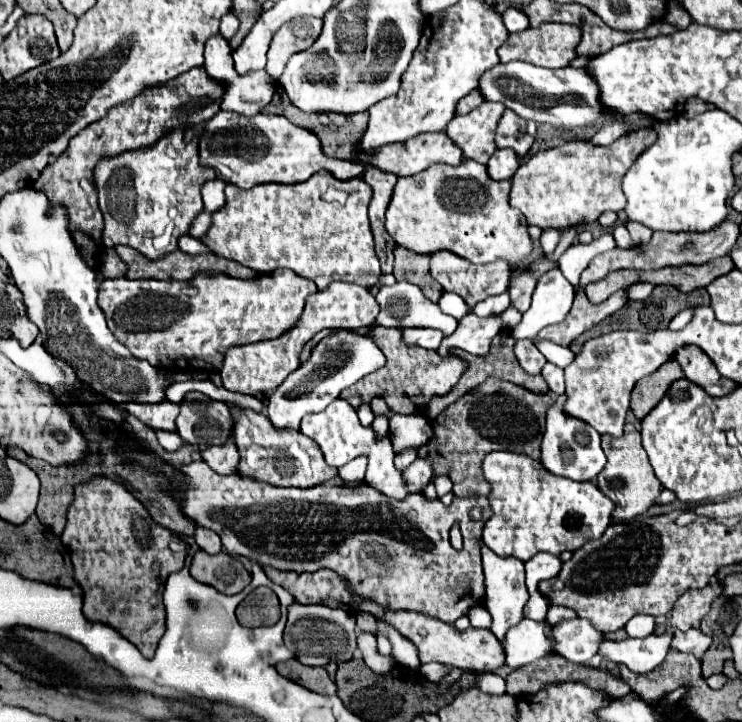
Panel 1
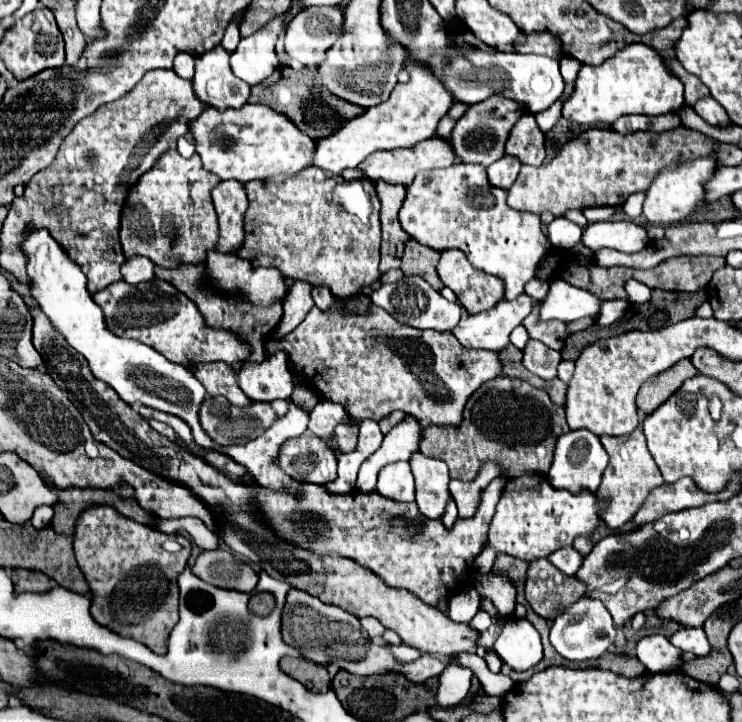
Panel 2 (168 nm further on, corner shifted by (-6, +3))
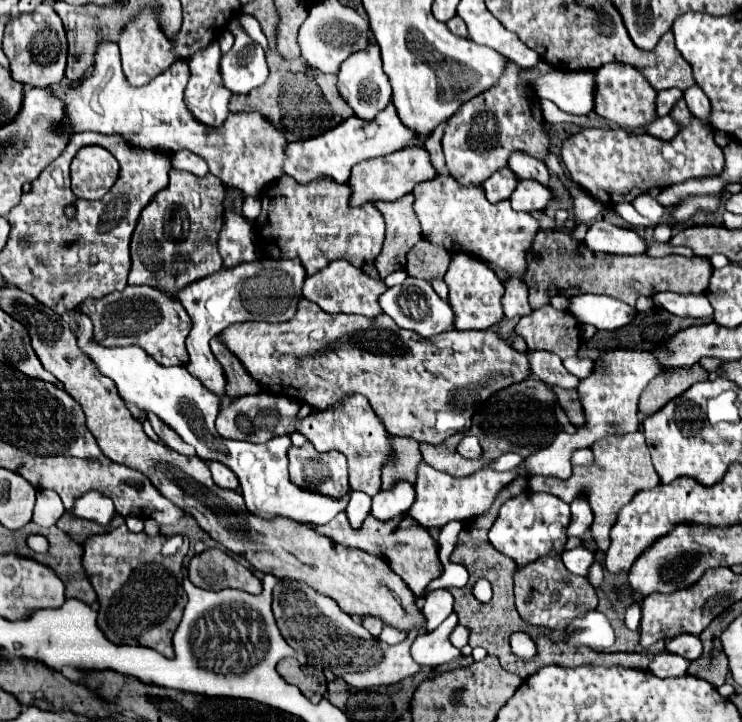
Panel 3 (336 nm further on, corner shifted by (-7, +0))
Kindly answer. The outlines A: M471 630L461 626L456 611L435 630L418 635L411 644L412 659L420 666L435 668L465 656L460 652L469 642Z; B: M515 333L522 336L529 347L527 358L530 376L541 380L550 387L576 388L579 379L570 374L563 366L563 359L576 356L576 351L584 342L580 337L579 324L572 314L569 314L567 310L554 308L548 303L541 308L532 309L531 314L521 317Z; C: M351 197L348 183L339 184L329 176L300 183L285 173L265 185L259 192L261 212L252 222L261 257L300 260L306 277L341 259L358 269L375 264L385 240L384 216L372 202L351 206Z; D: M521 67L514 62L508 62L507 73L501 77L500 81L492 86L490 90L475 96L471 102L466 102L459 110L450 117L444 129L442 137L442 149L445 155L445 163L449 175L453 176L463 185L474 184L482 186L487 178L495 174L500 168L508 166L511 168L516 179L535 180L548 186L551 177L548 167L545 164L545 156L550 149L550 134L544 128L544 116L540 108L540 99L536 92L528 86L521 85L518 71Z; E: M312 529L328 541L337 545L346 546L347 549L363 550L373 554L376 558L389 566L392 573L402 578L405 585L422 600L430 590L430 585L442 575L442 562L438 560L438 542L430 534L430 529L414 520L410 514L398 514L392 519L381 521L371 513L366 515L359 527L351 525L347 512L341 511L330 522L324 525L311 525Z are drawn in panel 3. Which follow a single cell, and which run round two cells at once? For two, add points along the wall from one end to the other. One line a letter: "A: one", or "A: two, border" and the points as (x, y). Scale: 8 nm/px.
A: two, border (459, 623), (449, 633), (448, 637), (449, 641), (459, 649)
B: two, border (529, 349), (552, 351), (562, 359)
C: one
D: two, border (544, 161), (528, 151), (515, 150), (509, 155), (507, 165)
E: one

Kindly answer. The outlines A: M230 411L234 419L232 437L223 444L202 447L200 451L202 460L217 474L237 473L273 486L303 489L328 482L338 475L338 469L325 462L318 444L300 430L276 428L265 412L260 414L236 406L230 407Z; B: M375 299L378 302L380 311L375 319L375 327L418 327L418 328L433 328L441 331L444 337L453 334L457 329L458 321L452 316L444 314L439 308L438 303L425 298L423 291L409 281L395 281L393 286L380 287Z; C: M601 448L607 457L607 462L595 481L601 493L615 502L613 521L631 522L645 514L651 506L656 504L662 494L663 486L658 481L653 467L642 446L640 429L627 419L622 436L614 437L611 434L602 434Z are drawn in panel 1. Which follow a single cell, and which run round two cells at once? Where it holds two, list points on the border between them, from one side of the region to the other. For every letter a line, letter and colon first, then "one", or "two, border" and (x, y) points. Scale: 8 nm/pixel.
A: two, border (233, 436), (239, 455), (236, 472)
B: one
C: one

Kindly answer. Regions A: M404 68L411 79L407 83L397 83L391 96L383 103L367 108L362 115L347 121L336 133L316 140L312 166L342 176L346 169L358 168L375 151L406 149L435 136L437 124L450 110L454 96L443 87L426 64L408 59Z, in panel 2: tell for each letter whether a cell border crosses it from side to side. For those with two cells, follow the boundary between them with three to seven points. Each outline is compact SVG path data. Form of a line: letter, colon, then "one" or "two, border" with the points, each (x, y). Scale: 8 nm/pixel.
A: one

